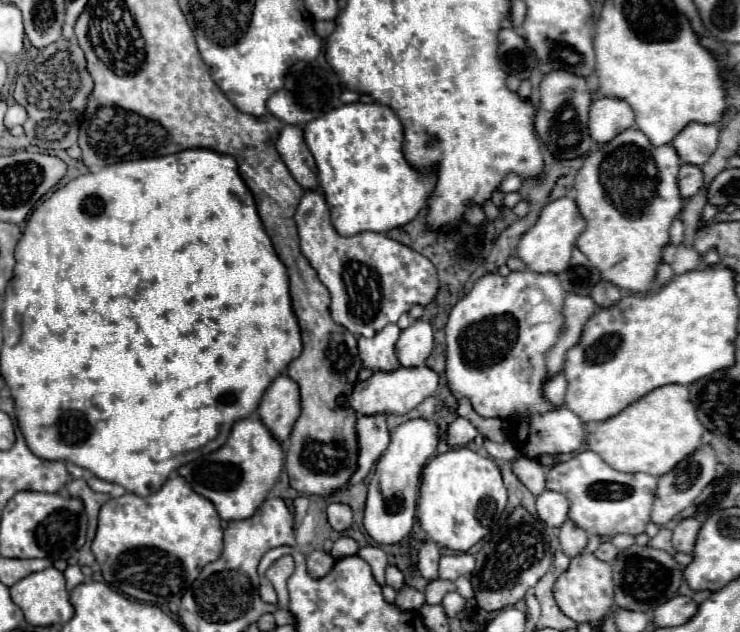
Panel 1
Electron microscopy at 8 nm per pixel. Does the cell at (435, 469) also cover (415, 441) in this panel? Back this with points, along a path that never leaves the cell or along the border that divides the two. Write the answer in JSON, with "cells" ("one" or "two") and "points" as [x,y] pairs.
{"cells":"two","points":[[416,517],[417,501],[419,498],[419,489],[421,486],[421,475],[423,474],[423,469],[426,467],[426,464],[436,454]]}

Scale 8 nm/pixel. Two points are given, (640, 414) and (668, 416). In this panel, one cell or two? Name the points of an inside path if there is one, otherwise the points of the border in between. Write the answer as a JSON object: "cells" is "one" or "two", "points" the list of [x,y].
{"cells":"one","points":[[655,414]]}

